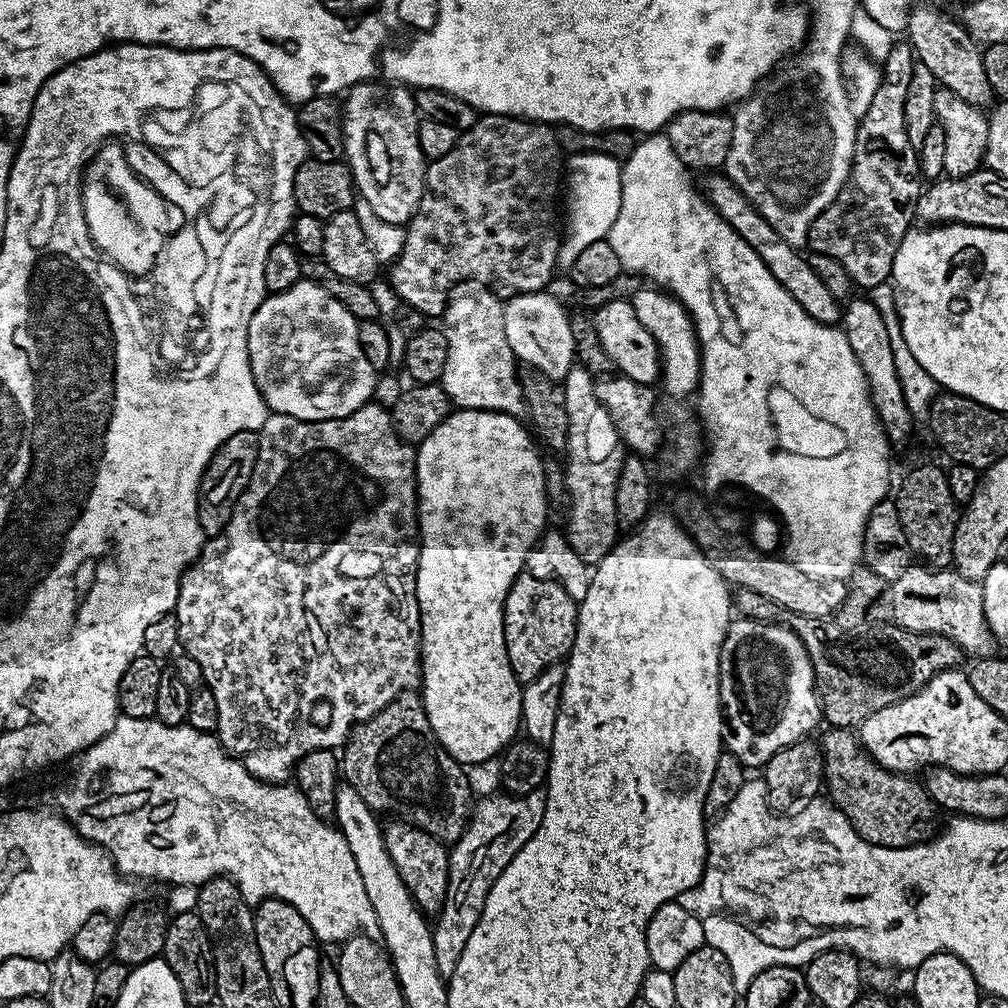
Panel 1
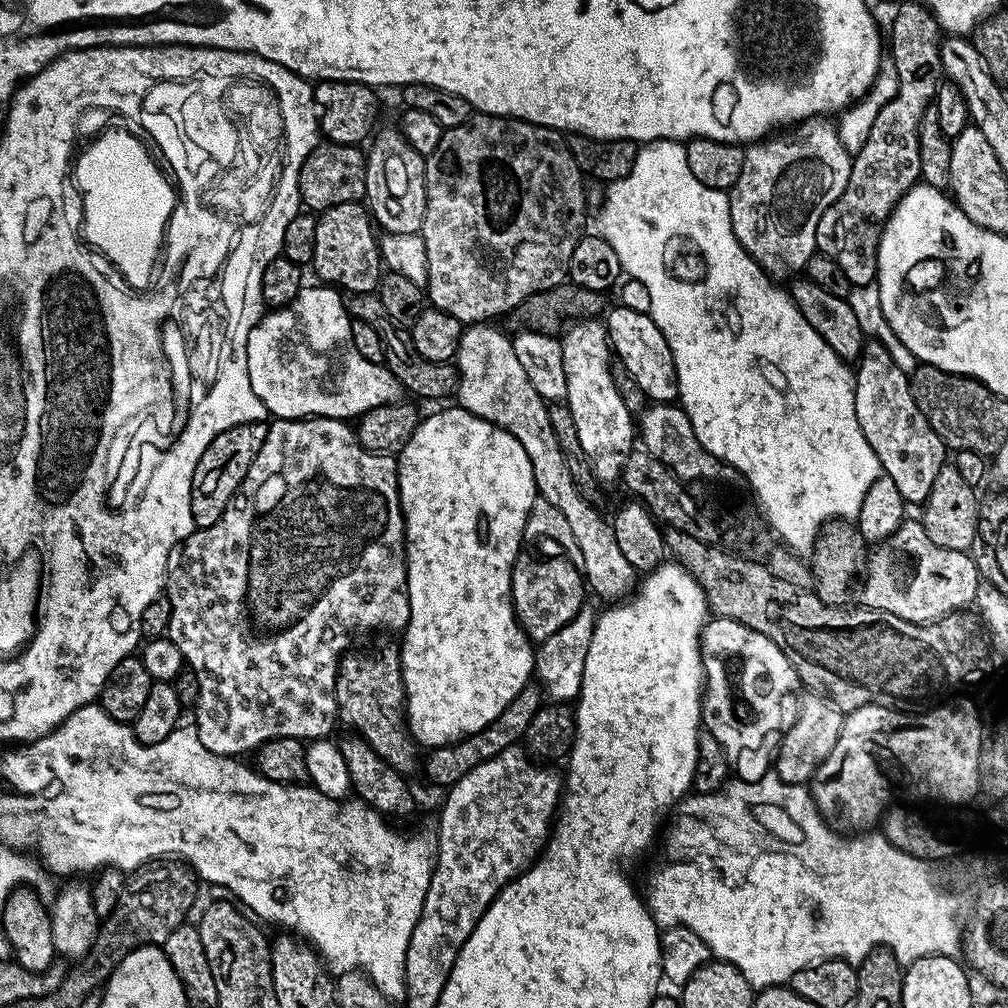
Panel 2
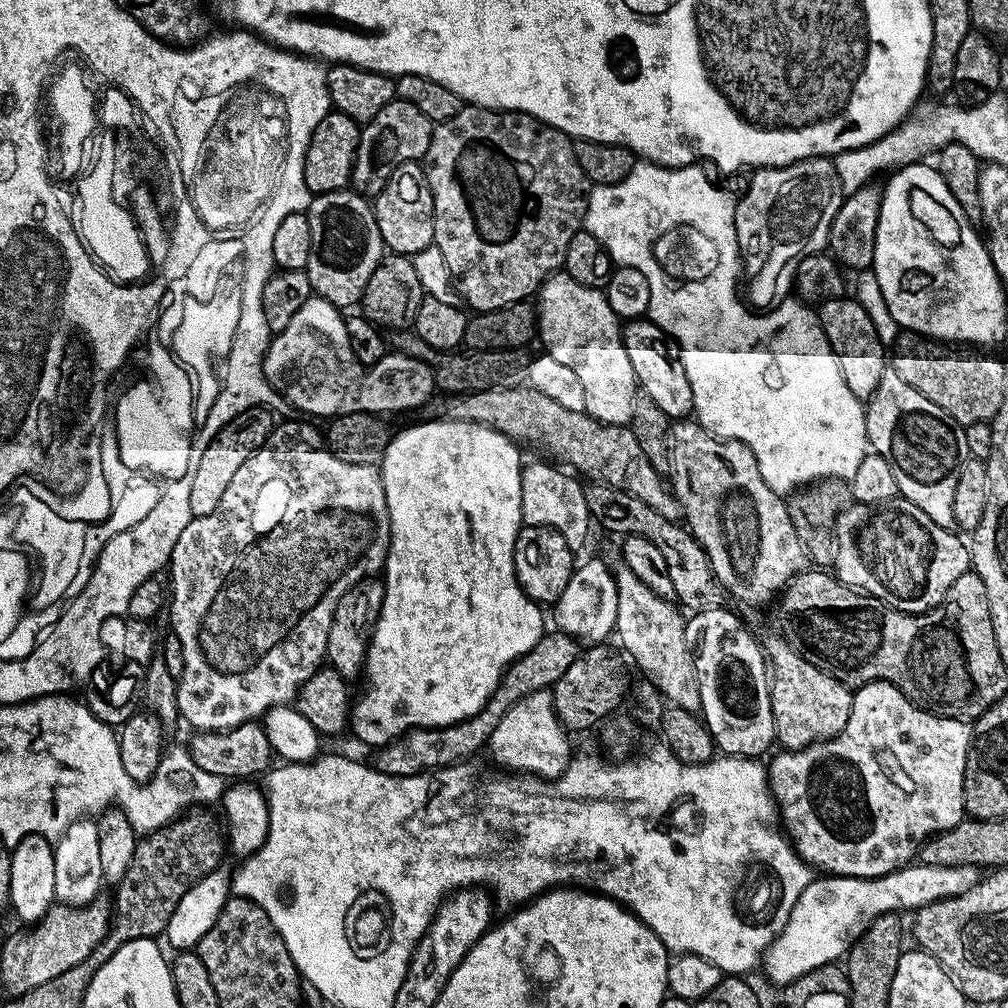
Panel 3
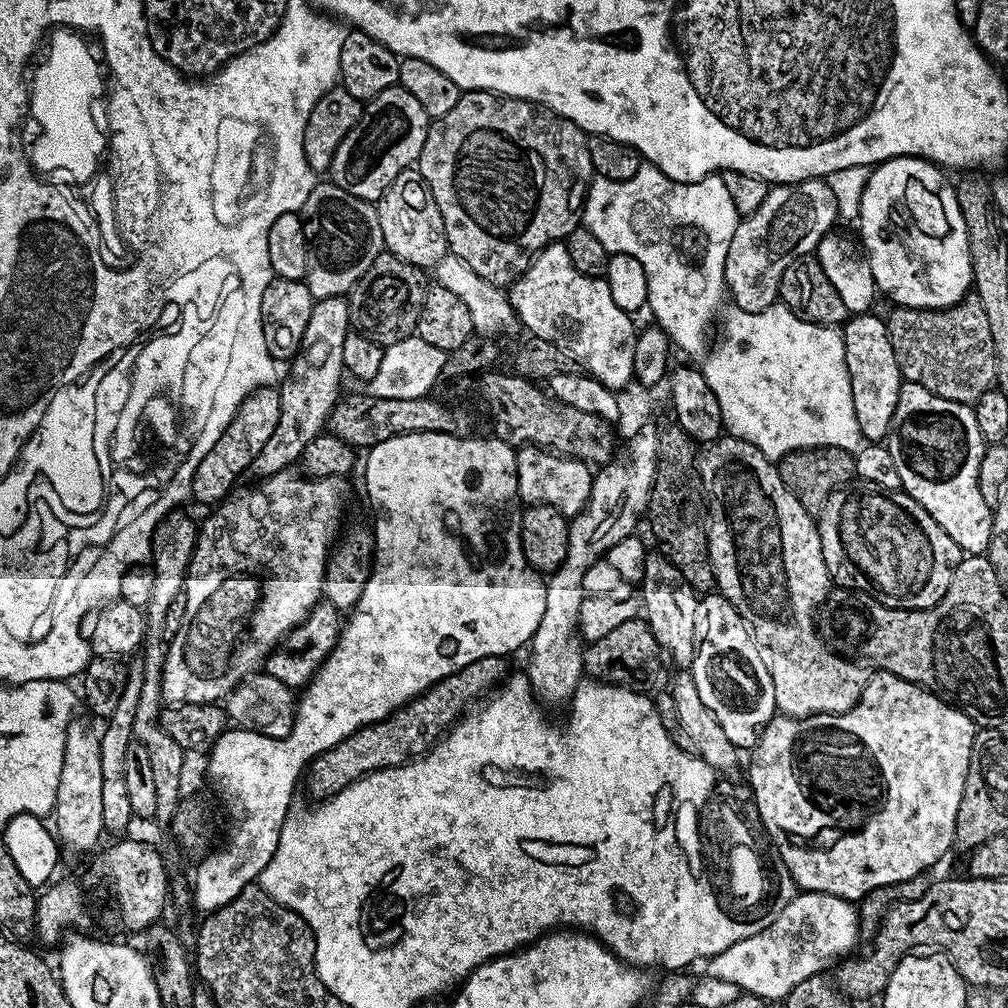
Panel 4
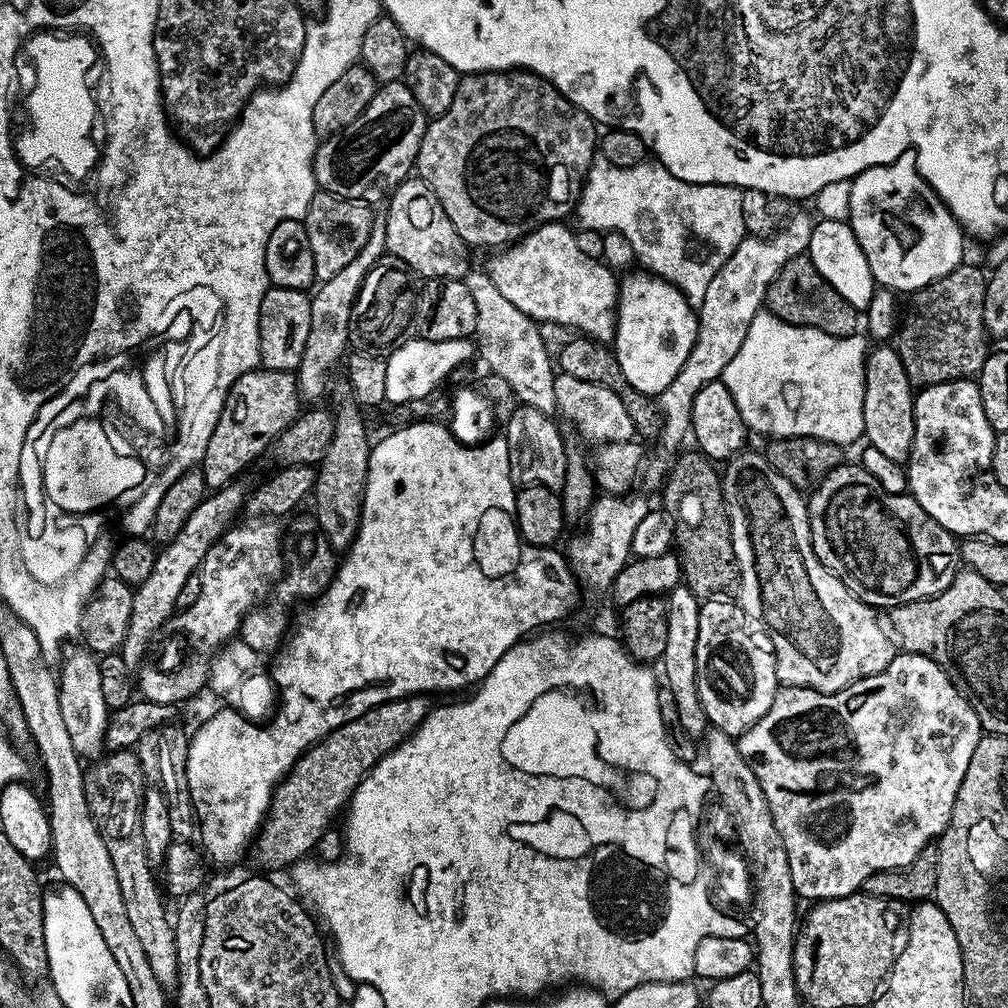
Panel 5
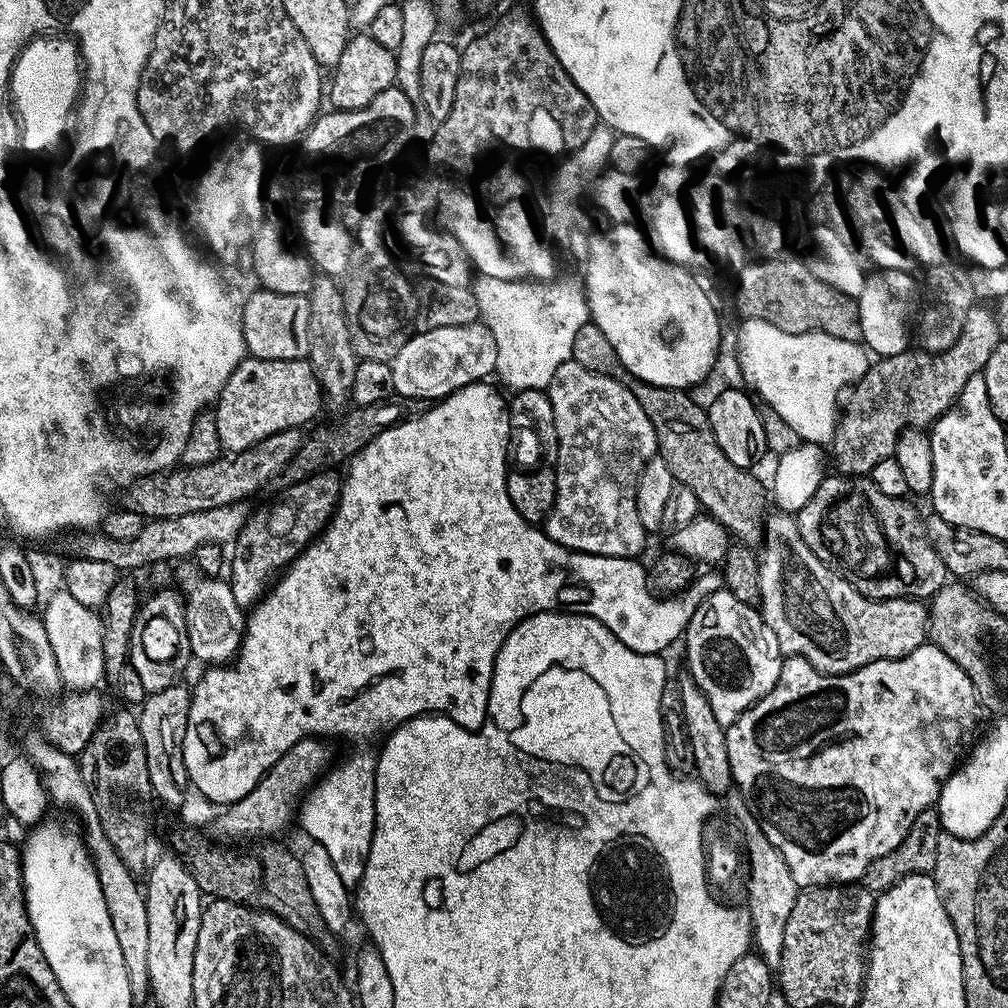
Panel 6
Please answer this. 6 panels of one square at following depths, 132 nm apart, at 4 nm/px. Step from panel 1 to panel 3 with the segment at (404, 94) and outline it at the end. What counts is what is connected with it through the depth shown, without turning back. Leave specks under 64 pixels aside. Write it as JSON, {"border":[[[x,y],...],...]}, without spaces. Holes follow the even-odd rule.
{"border":[[[405,162],[397,164],[391,169],[388,181],[380,192],[380,197],[374,200],[374,211],[378,230],[384,239],[385,249],[389,253],[407,256],[409,258],[421,252],[424,248],[433,247],[434,244],[434,198],[430,194],[428,180],[424,176],[424,169],[419,163]]]}

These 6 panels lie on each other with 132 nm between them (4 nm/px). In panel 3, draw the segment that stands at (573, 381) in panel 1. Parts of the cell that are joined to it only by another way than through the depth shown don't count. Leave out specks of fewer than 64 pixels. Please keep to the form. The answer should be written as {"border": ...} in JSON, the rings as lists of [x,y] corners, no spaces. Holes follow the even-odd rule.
{"border":[[[561,270],[552,273],[540,285],[534,307],[539,343],[544,343],[543,351],[552,356],[554,362],[562,362],[562,366],[570,366],[570,370],[578,374],[578,379],[582,382],[582,390],[586,390],[584,411],[604,424],[627,425],[631,421],[632,411],[635,408],[638,385],[634,366],[630,366],[630,354],[626,354],[621,317],[614,314],[607,295],[599,288],[582,286],[582,282],[574,282],[574,278],[570,278],[567,272]]]}

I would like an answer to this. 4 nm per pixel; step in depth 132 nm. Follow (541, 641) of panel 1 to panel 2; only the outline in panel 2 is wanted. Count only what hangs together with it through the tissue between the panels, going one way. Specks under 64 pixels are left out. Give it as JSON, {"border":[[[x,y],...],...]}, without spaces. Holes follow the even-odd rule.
{"border":[[[521,554],[512,568],[512,609],[524,633],[533,642],[546,640],[562,630],[586,604],[586,581],[581,569],[575,568],[563,555],[555,555],[549,560],[535,560]]]}

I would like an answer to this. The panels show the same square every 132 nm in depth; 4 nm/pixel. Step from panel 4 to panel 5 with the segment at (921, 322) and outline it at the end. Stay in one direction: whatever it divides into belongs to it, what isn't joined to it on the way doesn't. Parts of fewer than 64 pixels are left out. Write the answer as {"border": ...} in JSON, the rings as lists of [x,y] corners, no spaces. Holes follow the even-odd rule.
{"border":[[[962,262],[950,274],[911,293],[908,309],[898,320],[894,347],[908,379],[916,386],[966,380],[982,370],[990,351],[990,337],[984,329],[986,272],[979,264]]]}

